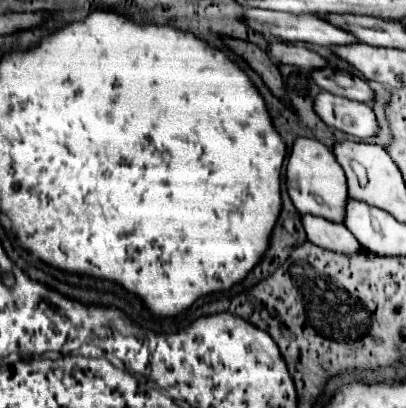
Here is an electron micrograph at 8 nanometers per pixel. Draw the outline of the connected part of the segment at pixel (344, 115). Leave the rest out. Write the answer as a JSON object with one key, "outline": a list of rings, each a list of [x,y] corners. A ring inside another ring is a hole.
{"outline":[[[320,92],[314,102],[316,114],[332,128],[366,140],[378,134],[378,120],[368,104]]]}

